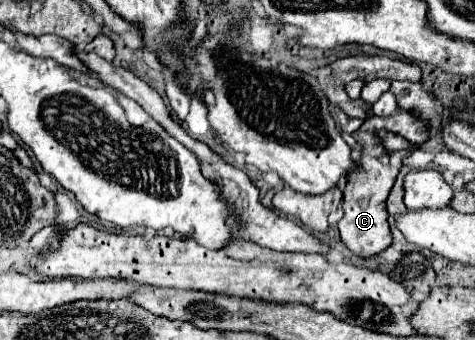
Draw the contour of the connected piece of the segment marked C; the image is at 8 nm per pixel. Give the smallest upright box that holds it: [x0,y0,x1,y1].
[338,109,428,257]

